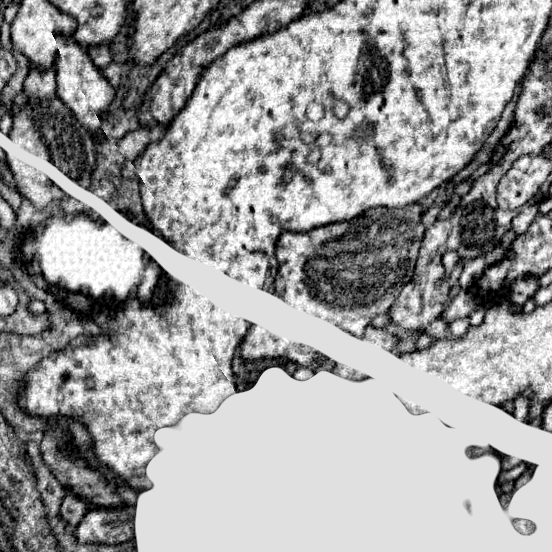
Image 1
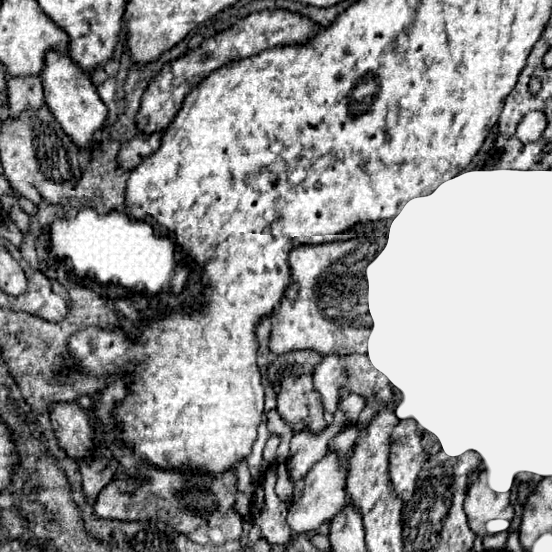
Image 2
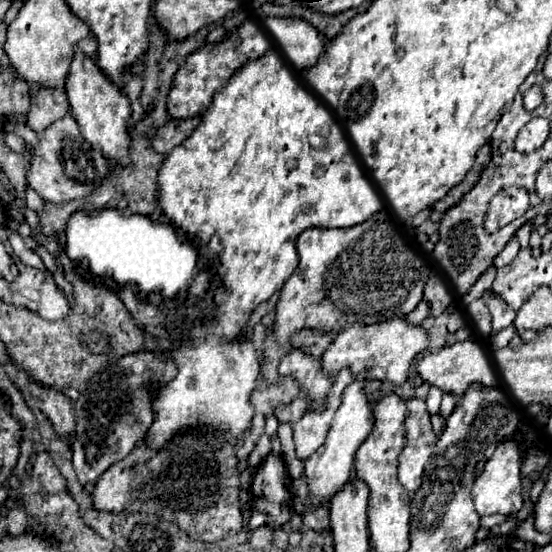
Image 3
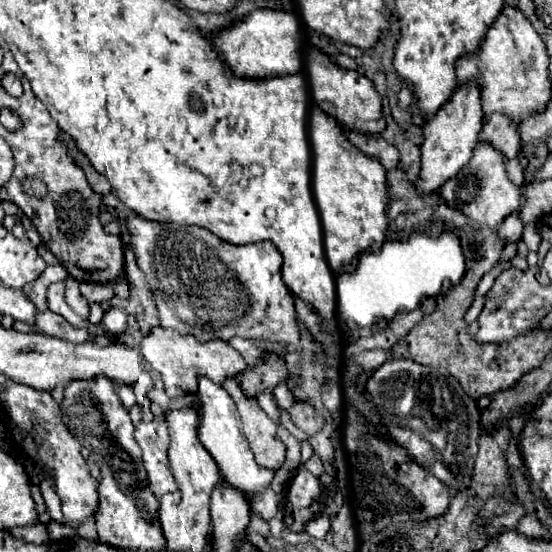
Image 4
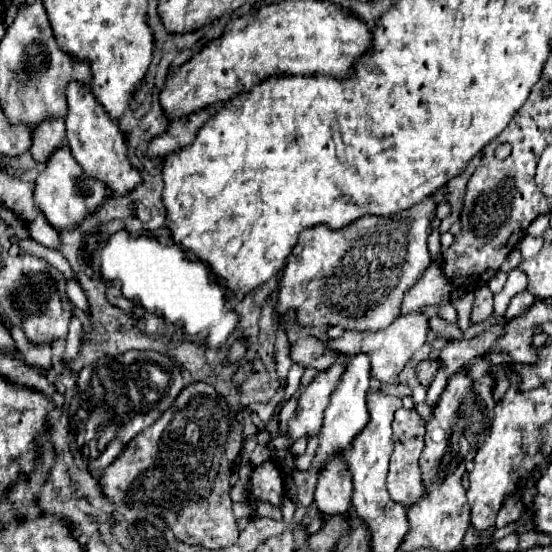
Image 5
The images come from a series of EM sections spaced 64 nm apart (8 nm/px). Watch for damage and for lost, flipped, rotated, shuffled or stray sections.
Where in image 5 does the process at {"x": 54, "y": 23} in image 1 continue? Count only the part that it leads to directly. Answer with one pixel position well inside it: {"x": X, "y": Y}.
{"x": 31, "y": 74}

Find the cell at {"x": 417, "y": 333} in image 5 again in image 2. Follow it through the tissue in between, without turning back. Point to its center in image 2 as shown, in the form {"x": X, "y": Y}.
{"x": 373, "y": 375}

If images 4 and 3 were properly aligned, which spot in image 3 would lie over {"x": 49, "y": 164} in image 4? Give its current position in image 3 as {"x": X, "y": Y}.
{"x": 491, "y": 183}

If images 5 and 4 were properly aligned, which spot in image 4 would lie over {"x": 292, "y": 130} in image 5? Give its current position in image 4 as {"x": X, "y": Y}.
{"x": 277, "y": 138}

